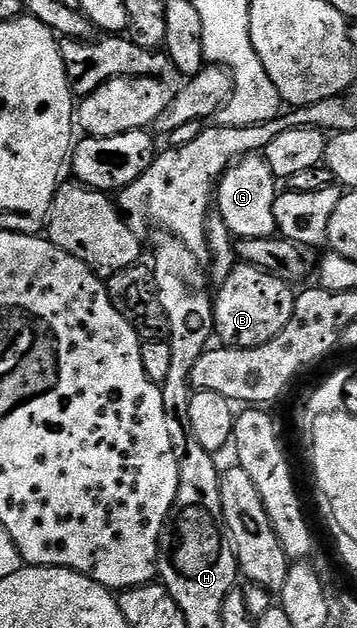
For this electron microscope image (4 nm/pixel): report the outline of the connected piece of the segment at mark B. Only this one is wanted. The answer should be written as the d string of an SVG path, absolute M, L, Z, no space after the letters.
M235 265L214 298L214 333L228 346L254 350L268 344L292 320L296 290L291 283L272 276L259 266Z

